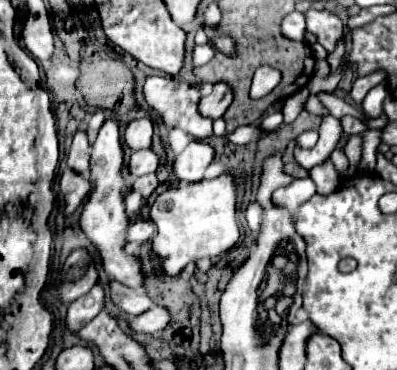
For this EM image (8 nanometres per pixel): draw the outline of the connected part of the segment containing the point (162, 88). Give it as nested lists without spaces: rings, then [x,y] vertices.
[[[149,76],[145,80],[145,100],[153,110],[157,110],[161,114],[163,122],[169,128],[181,128],[199,140],[205,140],[213,134],[213,120],[199,114],[201,94],[199,94],[197,86],[187,84],[187,82],[177,82],[173,78],[165,78],[165,76]]]

